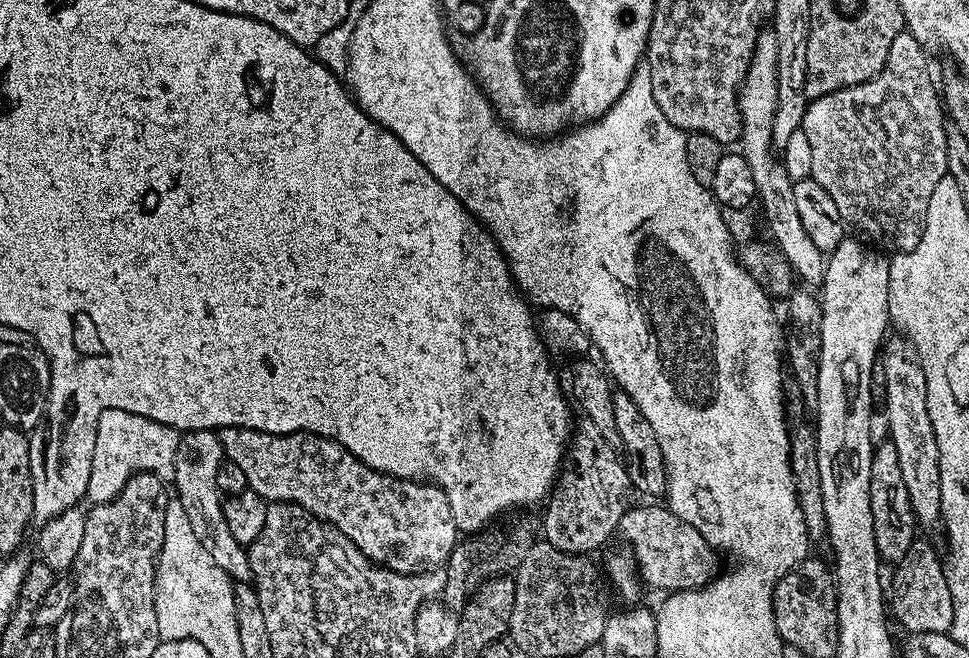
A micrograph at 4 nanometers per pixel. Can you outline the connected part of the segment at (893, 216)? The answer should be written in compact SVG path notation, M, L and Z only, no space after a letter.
M907 30L899 32L894 38L894 42L890 42L890 54L886 58L884 69L876 77L866 81L865 84L843 88L811 101L802 125L802 131L806 134L806 138L810 138L810 151L814 157L811 179L817 180L826 190L826 194L830 194L830 198L834 198L834 206L838 206L838 214L842 214L845 225L852 227L853 224L858 231L865 232L865 234L860 234L867 237L869 241L875 242L877 245L885 244L885 246L880 246L885 249L892 248L891 250L896 252L909 252L911 248L918 246L924 233L926 210L930 206L930 194L934 194L934 186L938 186L940 179L949 175L947 144L950 132L946 127L946 109L942 103L941 93L938 91L937 81L936 84L932 81L932 72L928 69L928 59L930 59L929 53L924 45L918 42L918 38L914 38Z

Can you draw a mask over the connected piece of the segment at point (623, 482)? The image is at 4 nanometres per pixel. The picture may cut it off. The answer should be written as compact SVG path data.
M581 420L570 437L559 477L547 497L543 539L563 552L592 554L619 529L620 520L630 507L628 492L633 491L633 486L627 476L625 461L608 437L595 428L591 420Z

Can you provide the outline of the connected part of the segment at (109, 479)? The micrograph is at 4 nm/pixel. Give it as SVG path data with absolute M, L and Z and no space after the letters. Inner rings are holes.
M113 408L104 410L96 423L87 501L97 505L114 499L135 473L152 472L162 481L173 481L174 462L181 435L176 428L154 422L144 415L130 414L129 411Z

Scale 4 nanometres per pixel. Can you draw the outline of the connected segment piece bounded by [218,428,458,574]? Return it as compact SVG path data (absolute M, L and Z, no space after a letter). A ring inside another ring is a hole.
M222 428L219 429L218 435L226 459L234 462L234 466L239 466L242 474L246 474L246 482L251 491L257 492L263 500L269 502L295 504L309 514L313 512L316 502L302 500L302 490L318 490L318 484L328 482L326 480L328 462L324 462L324 474L322 474L322 468L314 460L320 458L320 454L326 454L326 452L332 454L332 458L326 456L326 460L332 460L332 476L330 476L332 478L330 482L332 484L332 516L326 517L324 523L331 524L333 528L346 534L346 538L350 538L350 542L354 542L354 546L358 546L362 554L366 554L372 563L380 565L381 568L412 574L425 566L443 565L458 541L458 529L450 514L450 502L446 502L446 494L436 484L418 480L394 480L382 472L375 472L354 454L346 451L337 440L322 442L322 436L304 438L304 432L279 436L249 428Z

